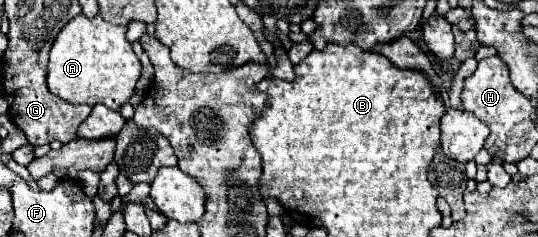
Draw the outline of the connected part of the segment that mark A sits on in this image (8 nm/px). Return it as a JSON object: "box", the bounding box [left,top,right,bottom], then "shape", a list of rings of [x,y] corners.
{"box":[48,16,142,110],"shape":[[[74,16],[56,36],[50,48],[48,60],[48,88],[52,94],[68,100],[70,104],[104,104],[118,110],[126,104],[134,92],[134,86],[142,74],[140,60],[136,58],[132,44],[126,40],[126,26],[104,22],[100,16],[86,18]]]}

